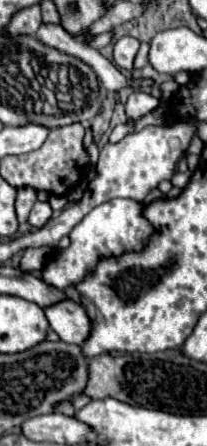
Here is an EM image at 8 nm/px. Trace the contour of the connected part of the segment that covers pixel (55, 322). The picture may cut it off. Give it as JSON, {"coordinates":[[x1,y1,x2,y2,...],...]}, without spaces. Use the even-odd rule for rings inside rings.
{"coordinates":[[63,299,59,303,53,303,51,307,45,307,43,311,49,327,59,335,61,341,79,345,87,339,91,323,81,305,73,303,71,299]]}

